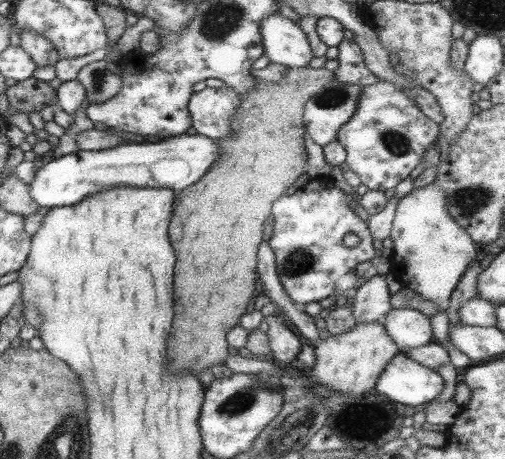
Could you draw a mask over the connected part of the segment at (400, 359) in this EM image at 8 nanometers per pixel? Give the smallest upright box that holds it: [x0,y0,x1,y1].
[376,352,446,406]

